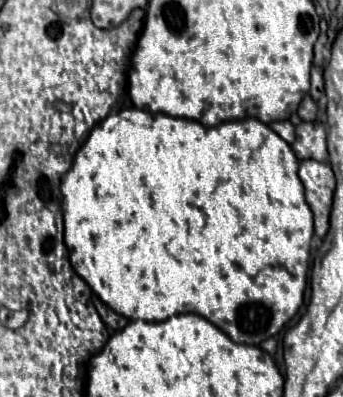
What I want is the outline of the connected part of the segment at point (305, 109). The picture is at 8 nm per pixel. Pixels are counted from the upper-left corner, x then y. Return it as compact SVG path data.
M307 94L307 98L303 98L303 102L301 102L301 106L299 106L297 112L299 112L301 120L313 122L317 118L317 102Z

